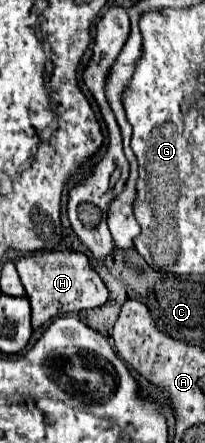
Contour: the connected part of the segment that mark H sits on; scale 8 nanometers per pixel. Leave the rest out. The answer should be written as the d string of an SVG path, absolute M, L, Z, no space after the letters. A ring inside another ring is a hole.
M42 251L16 261L20 281L32 307L32 327L40 329L46 321L64 313L100 307L108 301L108 289L80 251Z

